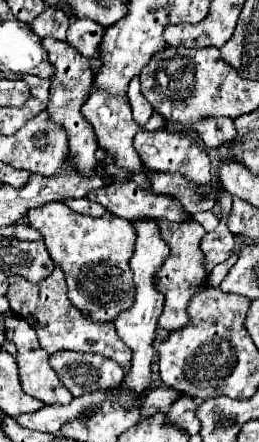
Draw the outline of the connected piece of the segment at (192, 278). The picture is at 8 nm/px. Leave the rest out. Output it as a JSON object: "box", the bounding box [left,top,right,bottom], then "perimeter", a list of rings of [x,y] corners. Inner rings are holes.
{"box":[156,220,208,332],"perimeter":[[[160,220],[160,232],[170,246],[170,256],[166,258],[166,262],[162,264],[162,268],[156,274],[156,286],[166,298],[164,312],[158,320],[158,326],[162,330],[172,332],[172,330],[184,328],[184,324],[188,324],[188,304],[190,304],[192,296],[196,292],[200,292],[208,282],[208,272],[204,268],[204,254],[200,252],[200,240],[206,234],[206,230],[194,220],[180,222],[180,224]]]}

